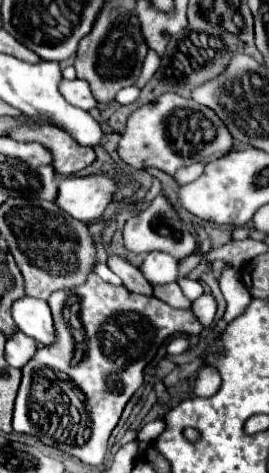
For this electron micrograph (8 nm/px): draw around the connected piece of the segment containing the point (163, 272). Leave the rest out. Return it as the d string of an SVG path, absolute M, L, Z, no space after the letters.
M148 253L138 269L152 287L174 283L178 279L178 261L174 257L168 257L168 253Z

